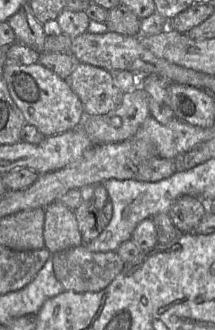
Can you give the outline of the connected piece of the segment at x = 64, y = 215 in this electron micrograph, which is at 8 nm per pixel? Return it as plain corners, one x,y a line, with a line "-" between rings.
59,201
45,208
44,244
51,254
82,244
81,234
73,210

